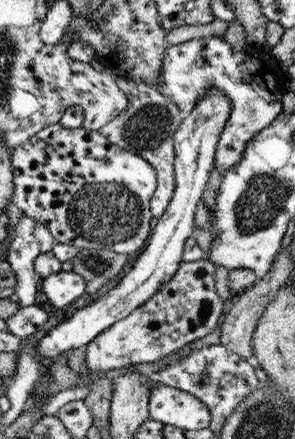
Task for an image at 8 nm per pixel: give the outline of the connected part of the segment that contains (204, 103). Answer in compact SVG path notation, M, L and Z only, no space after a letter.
M210 90L208 95L196 104L195 108L184 115L185 117L174 135L174 178L176 181L174 192L169 205L167 205L167 209L164 211L163 215L159 217L156 227L151 232L149 244L143 248L143 252L137 255L137 260L133 264L132 269L123 277L117 286L109 290L105 295L99 298L98 301L77 311L70 319L65 319L64 322L57 324L53 330L45 333L39 338L37 353L35 353L35 358L37 358L37 360L41 361L45 356L59 357L61 354L70 352L73 348L80 348L81 345L86 346L89 341L95 339L99 333L111 327L113 323L127 317L132 311L144 305L151 299L155 292L159 291L163 283L167 282L169 279L173 279L175 271L179 269L179 265L182 262L185 244L193 233L196 207L207 187L210 174L215 169L214 156L217 151L216 147L219 143L219 136L224 130L225 122L231 113L231 107L230 102L222 95L222 92Z

